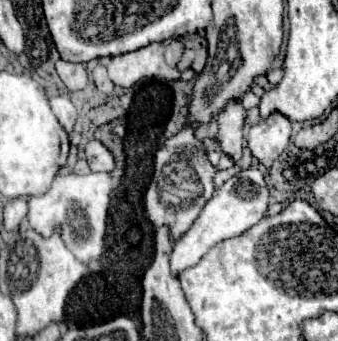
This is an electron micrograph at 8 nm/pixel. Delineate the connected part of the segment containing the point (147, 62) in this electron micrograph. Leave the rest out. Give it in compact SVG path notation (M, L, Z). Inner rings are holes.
M151 43L137 51L111 57L111 61L107 63L107 71L109 71L109 79L117 87L125 87L125 89L145 77L161 77L173 81L181 77L181 73L175 67L169 67L165 63L161 43Z

